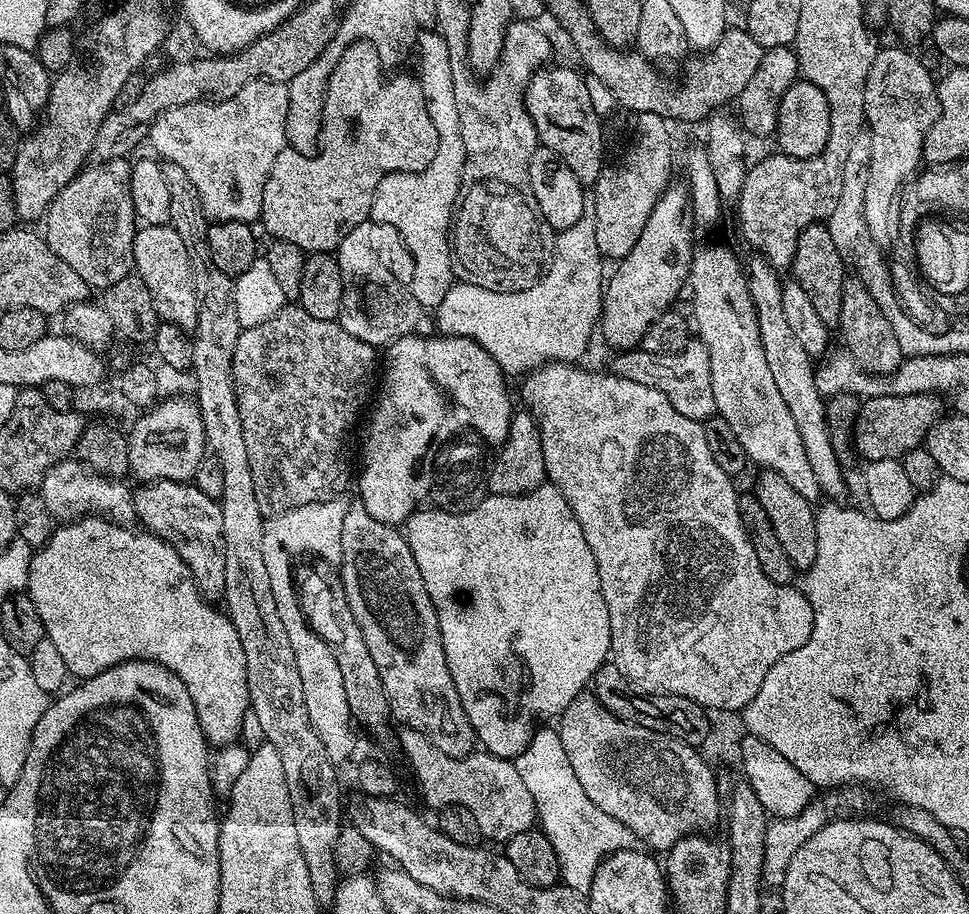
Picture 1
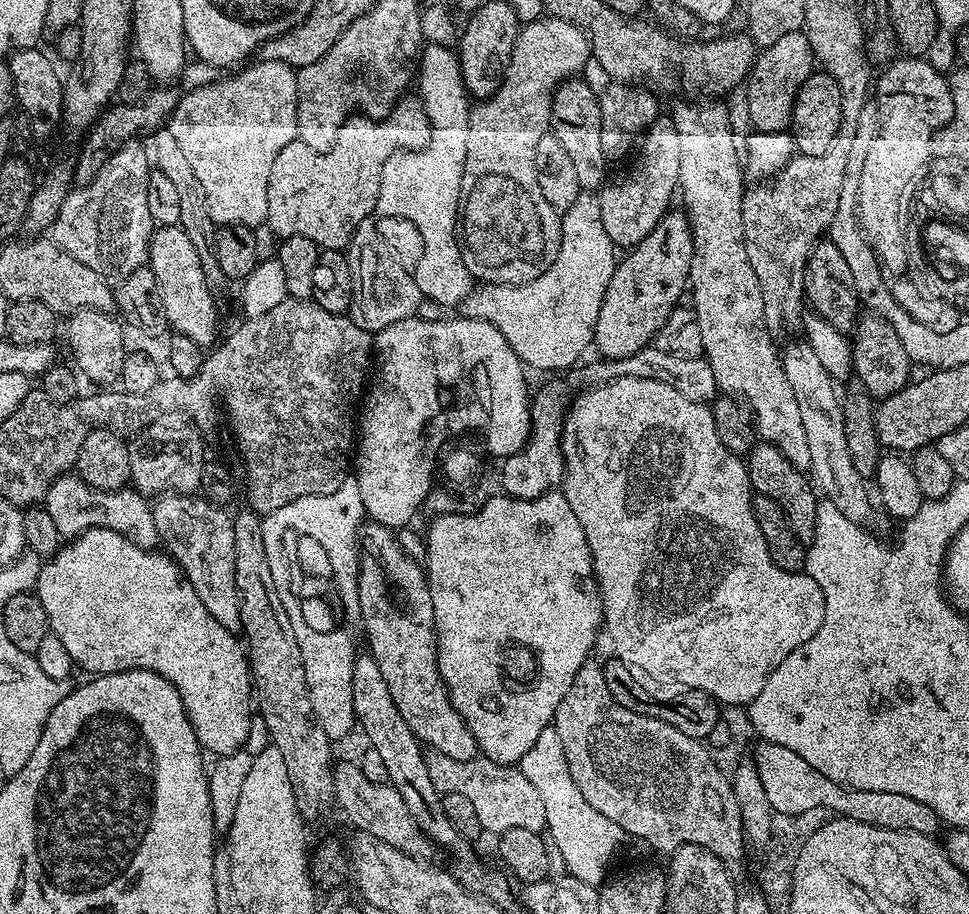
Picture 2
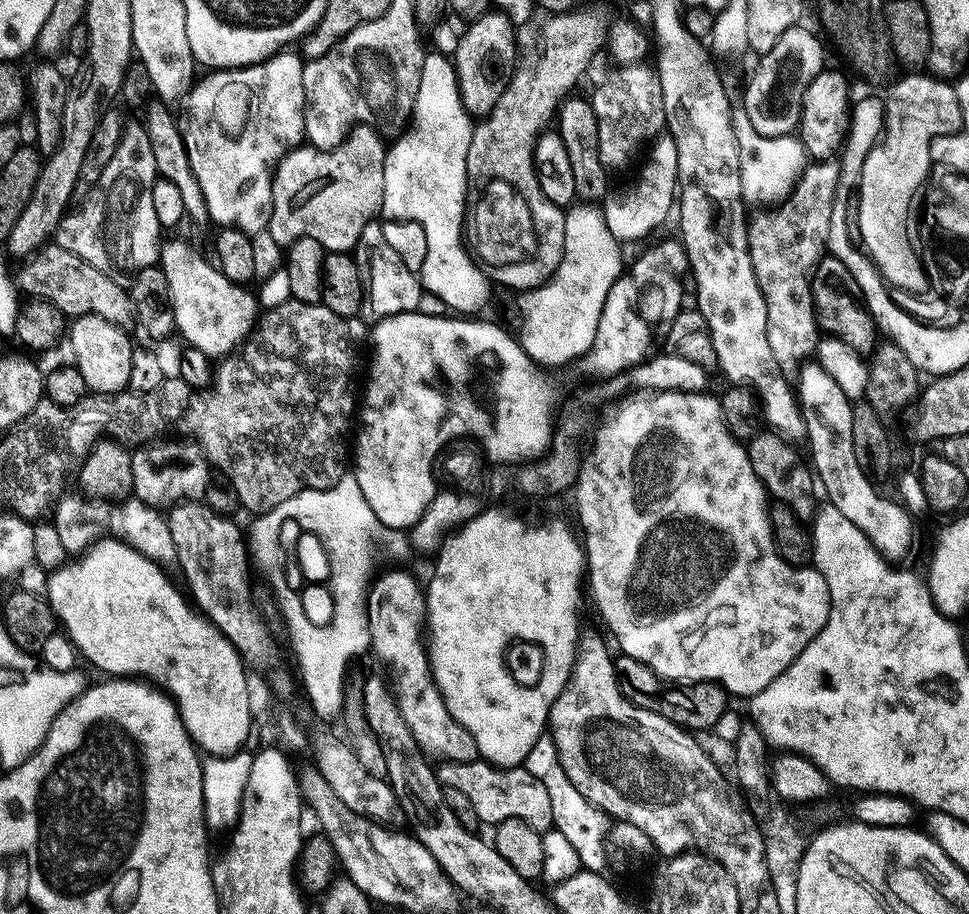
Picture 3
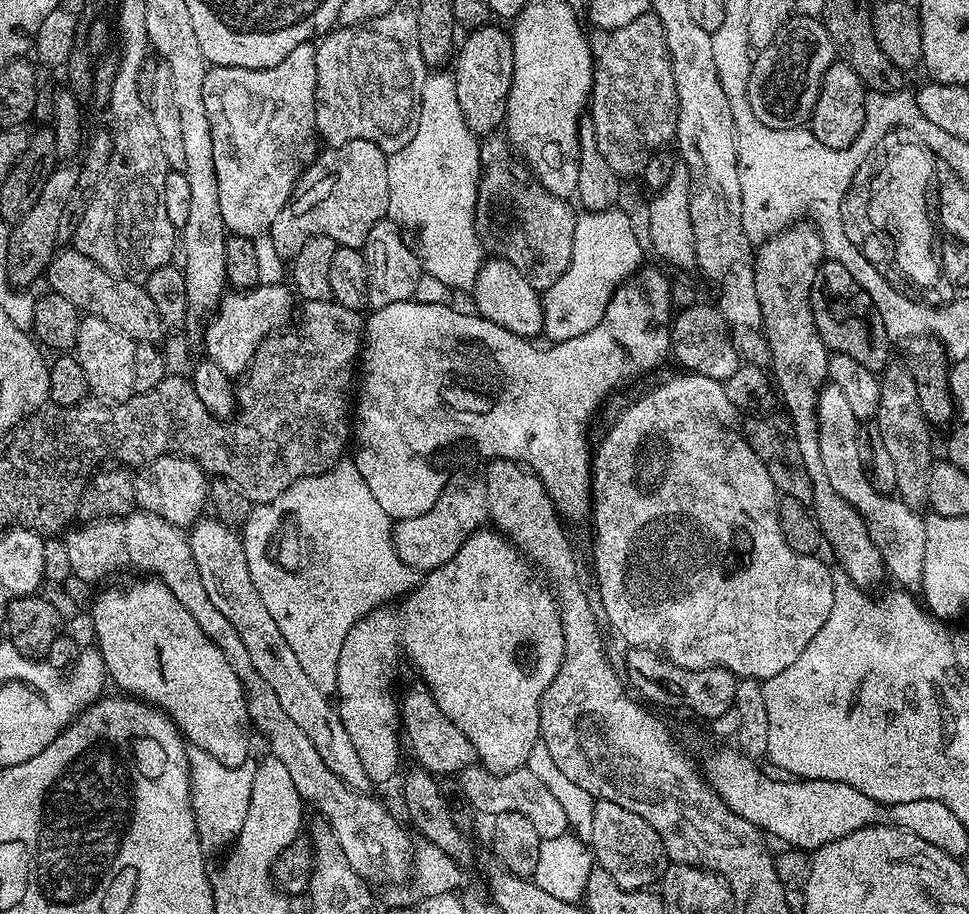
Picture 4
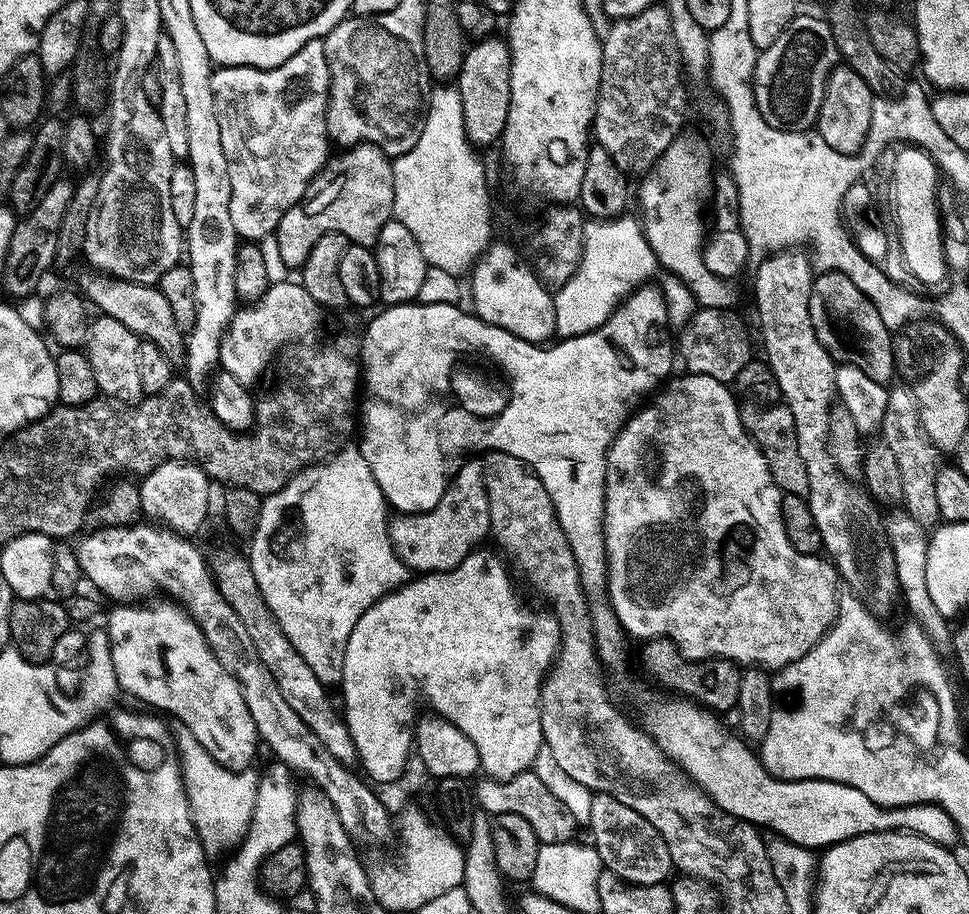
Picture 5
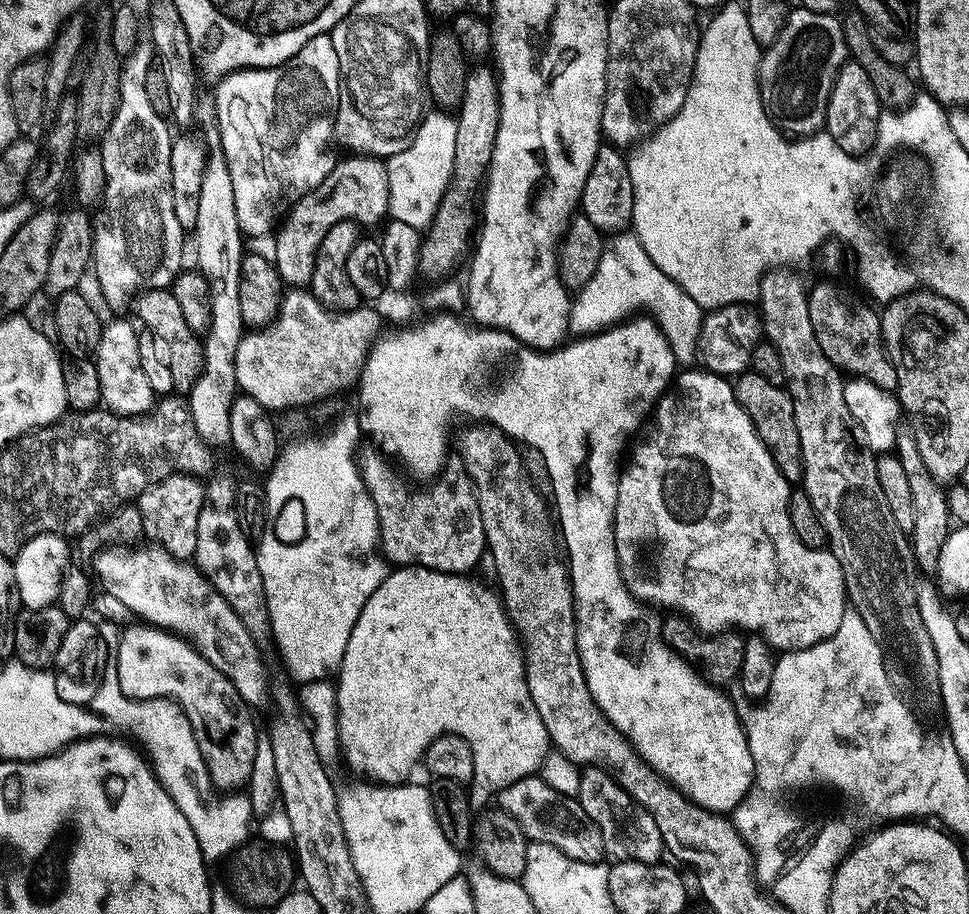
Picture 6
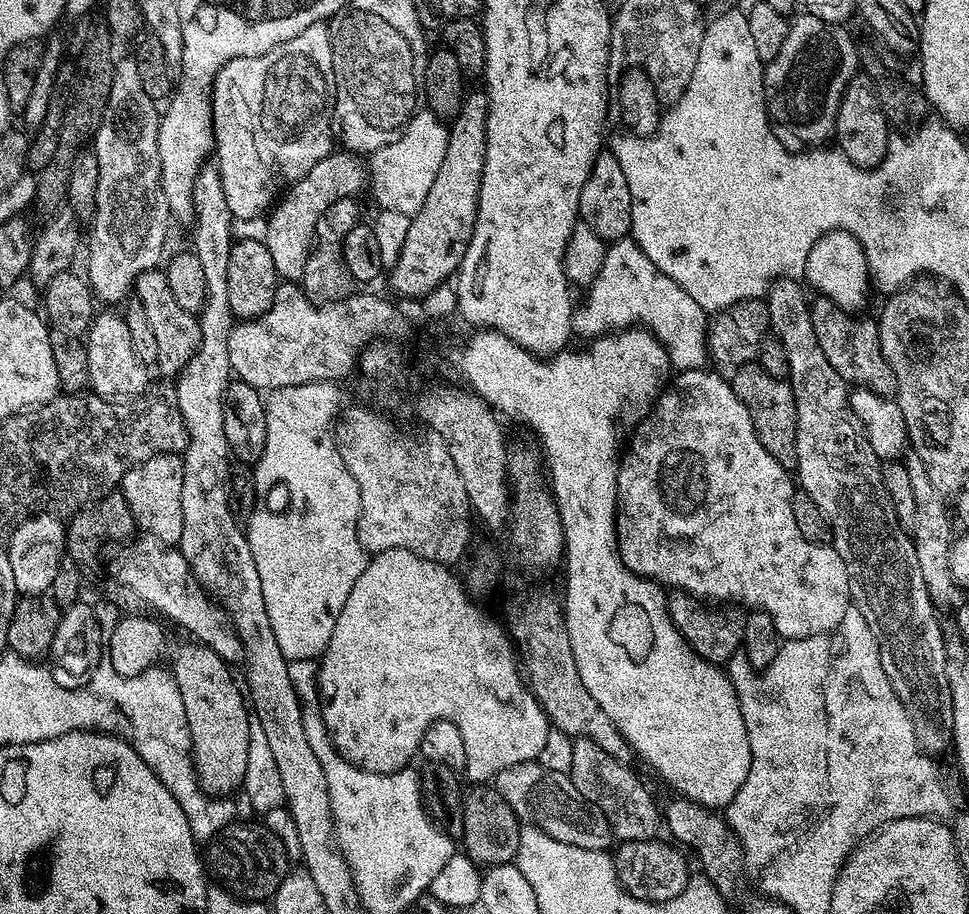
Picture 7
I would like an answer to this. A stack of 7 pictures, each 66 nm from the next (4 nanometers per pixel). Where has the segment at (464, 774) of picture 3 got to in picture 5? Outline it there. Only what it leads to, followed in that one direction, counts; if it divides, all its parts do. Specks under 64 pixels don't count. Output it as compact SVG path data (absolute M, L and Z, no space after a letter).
M535 771L523 772L509 780L484 778L481 781L480 785L475 785L474 800L489 816L509 812L526 818L541 844L566 844L575 837L572 835L578 830L578 823L574 814L566 806L562 806L562 802L558 802L558 798L554 798L550 790L546 790L542 778L538 778Z

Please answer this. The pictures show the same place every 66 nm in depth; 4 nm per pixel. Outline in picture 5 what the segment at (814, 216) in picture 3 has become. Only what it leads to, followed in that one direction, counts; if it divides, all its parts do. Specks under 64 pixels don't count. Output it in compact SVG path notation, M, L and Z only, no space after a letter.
M800 250L774 252L763 257L764 260L756 268L756 316L760 319L760 336L764 339L763 355L768 365L774 370L774 378L778 378L781 397L786 401L790 414L794 414L794 426L798 434L798 454L802 454L802 462L806 462L806 474L810 478L807 502L814 514L814 522L818 522L818 530L822 534L823 551L827 559L836 565L839 579L848 583L847 591L857 596L866 606L866 610L877 618L885 618L892 612L896 600L901 599L898 570L894 564L894 550L888 541L888 530L885 517L880 517L881 509L875 500L859 483L847 480L840 473L838 463L829 443L829 428L832 425L832 411L837 403L836 370L837 363L832 355L818 342L818 334L814 334L814 326L810 322L810 290L814 279L814 271Z

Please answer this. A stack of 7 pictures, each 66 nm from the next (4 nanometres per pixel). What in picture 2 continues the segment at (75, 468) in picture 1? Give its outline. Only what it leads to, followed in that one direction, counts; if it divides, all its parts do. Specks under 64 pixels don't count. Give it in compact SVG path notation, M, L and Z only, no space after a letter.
M65 474L49 486L42 506L50 514L50 518L54 518L54 526L58 526L59 536L68 542L92 528L114 530L139 548L155 549L162 540L158 526L154 522L149 497L143 496L131 486L118 492L98 491L90 487L79 474Z

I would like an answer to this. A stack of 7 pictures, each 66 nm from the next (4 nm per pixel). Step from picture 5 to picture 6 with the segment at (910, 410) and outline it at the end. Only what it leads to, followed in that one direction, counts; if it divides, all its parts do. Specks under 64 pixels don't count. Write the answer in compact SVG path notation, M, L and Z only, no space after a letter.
M904 430L897 431L894 454L898 462L902 462L902 470L910 482L910 499L914 502L914 530L910 533L914 564L919 571L921 568L922 571L932 574L937 571L939 552L950 531L950 517L945 489L930 474L930 470L926 470L926 462L922 462L920 445L921 441L915 440L910 433Z

